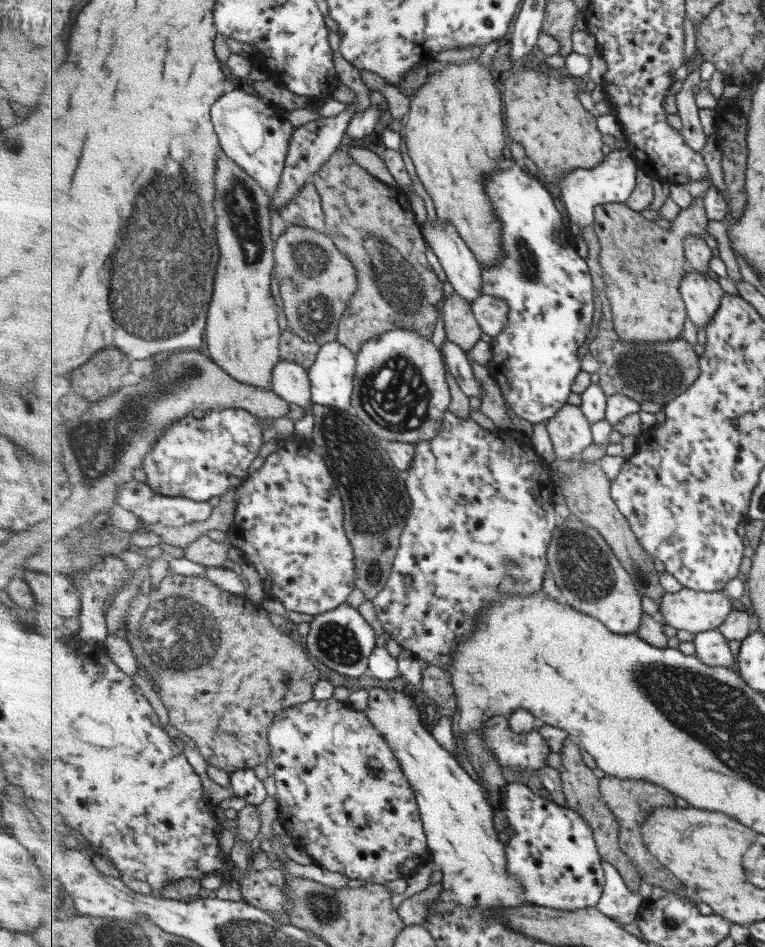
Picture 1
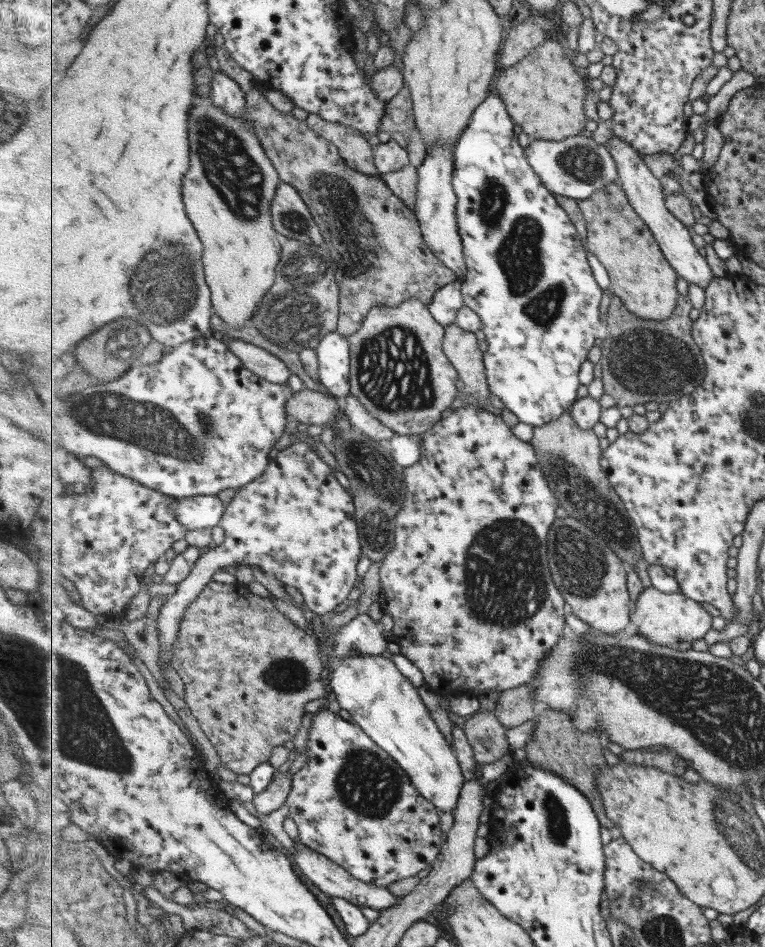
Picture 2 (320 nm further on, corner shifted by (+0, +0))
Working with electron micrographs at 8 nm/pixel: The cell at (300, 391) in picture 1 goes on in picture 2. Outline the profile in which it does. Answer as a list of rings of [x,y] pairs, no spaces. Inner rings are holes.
[[[231,339],[228,345],[245,363],[248,370],[263,377],[268,382],[282,386],[287,384],[287,380],[293,375],[284,360],[256,344],[241,339]]]

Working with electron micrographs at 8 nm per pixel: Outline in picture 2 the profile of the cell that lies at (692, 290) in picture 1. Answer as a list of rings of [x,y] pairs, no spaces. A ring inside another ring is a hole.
[[[619,135],[613,136],[605,143],[609,152],[616,159],[619,172],[618,183],[625,189],[629,202],[637,214],[644,218],[648,227],[655,235],[657,242],[664,251],[665,258],[673,265],[678,275],[683,277],[689,284],[696,284],[707,288],[714,279],[711,266],[707,264],[705,255],[699,254],[699,249],[693,244],[691,230],[677,218],[666,205],[666,192],[662,179],[655,178],[655,174],[649,170],[644,155],[642,155],[631,143],[625,142]]]

